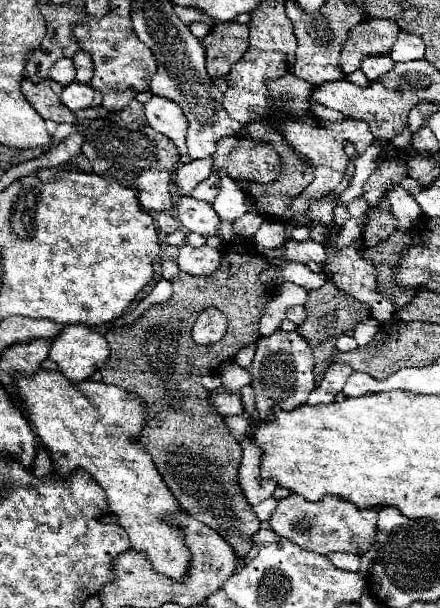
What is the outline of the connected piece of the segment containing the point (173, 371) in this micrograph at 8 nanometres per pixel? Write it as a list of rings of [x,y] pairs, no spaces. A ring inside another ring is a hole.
[[[223,249],[221,267],[215,273],[207,277],[193,277],[179,273],[171,281],[173,297],[165,305],[153,307],[133,325],[115,327],[105,335],[111,353],[109,361],[101,367],[103,383],[125,387],[141,395],[141,399],[147,403],[147,425],[141,431],[141,443],[151,453],[159,475],[163,477],[171,493],[177,497],[179,505],[187,509],[201,523],[215,529],[233,547],[237,559],[241,561],[247,557],[251,549],[251,537],[255,535],[255,531],[261,529],[261,521],[257,519],[253,507],[247,503],[247,497],[239,487],[237,473],[241,463],[241,445],[229,435],[223,419],[217,417],[215,411],[211,409],[207,401],[209,391],[201,385],[201,377],[217,371],[223,361],[231,361],[241,347],[257,343],[261,311],[269,301],[269,291],[271,291],[271,287],[259,279],[259,273],[263,269],[267,269],[267,263],[257,251],[247,251],[239,255],[231,249]],[[207,307],[215,307],[223,313],[229,313],[229,327],[219,343],[203,347],[191,339],[191,327],[195,323],[195,315]]]

